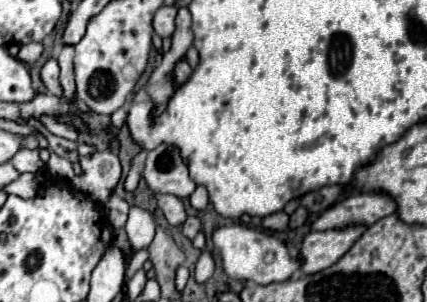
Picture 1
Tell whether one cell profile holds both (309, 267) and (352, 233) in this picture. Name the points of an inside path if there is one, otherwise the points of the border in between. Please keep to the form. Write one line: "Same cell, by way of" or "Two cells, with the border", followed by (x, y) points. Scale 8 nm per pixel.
Same cell, by way of (311, 257)

